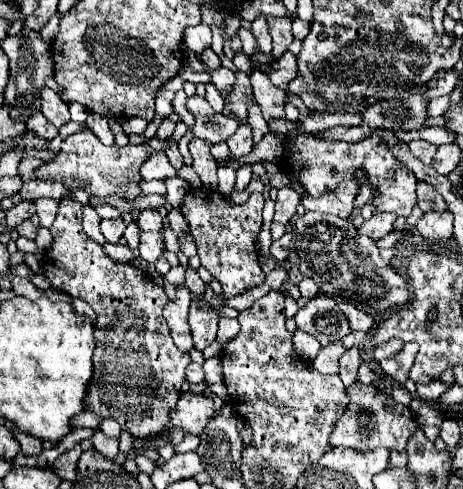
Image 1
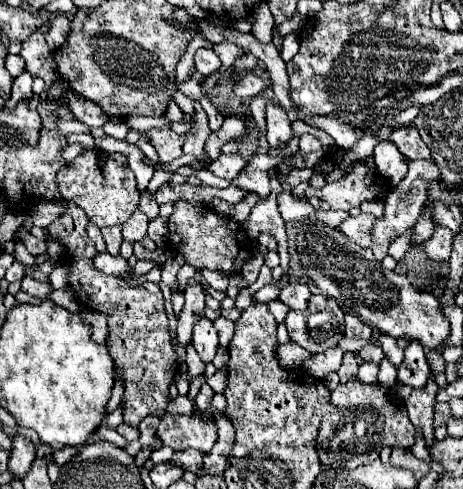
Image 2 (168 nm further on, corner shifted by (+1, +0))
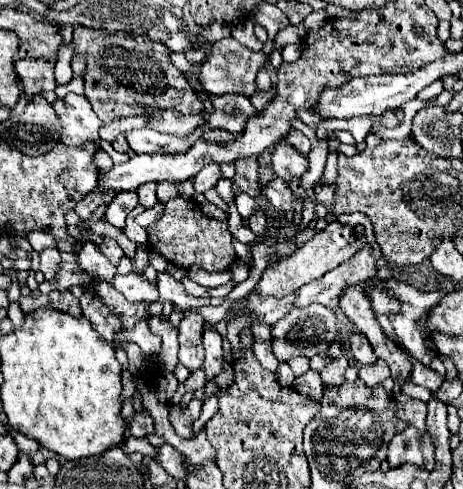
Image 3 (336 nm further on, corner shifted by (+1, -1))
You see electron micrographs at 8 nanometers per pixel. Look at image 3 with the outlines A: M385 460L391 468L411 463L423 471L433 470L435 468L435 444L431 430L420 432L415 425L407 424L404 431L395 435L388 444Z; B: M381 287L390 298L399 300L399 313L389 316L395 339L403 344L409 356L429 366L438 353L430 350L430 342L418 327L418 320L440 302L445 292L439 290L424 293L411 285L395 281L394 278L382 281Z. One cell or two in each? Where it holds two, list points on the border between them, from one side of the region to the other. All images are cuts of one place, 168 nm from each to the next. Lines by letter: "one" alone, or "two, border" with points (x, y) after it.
A: one
B: one

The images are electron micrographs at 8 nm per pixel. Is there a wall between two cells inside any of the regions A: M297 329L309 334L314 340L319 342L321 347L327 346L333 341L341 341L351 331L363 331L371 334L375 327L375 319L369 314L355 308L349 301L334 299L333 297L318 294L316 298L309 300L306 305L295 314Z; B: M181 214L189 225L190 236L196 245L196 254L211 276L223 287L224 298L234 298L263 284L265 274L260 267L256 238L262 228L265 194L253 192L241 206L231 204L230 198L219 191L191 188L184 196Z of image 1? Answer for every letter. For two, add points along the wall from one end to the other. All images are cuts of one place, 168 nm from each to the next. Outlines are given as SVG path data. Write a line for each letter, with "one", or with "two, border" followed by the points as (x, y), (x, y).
A: two, border (337, 300), (337, 307), (344, 315), (351, 330)
B: one

